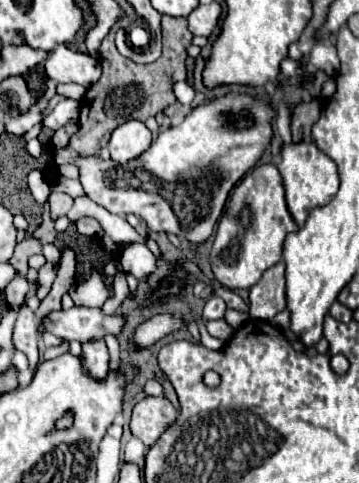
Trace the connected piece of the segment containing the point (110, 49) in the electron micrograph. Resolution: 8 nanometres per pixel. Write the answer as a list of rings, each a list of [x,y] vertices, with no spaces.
[[[163,16],[163,54],[159,60],[151,62],[151,64],[135,64],[131,62],[129,58],[121,56],[115,48],[115,32],[117,32],[117,26],[109,30],[109,34],[101,40],[101,48],[99,48],[99,62],[101,62],[101,68],[103,68],[103,74],[101,78],[87,90],[85,98],[81,100],[81,116],[79,116],[79,132],[71,136],[71,142],[69,142],[69,148],[73,148],[79,156],[91,156],[91,154],[99,154],[101,150],[101,134],[103,134],[103,146],[109,142],[111,138],[111,132],[119,126],[119,124],[125,124],[131,114],[133,114],[133,120],[141,120],[145,122],[149,116],[157,116],[159,112],[163,112],[169,104],[175,104],[177,98],[173,94],[173,84],[179,82],[179,80],[187,80],[187,48],[191,46],[191,40],[193,40],[193,34],[189,32],[187,28],[187,20],[185,18],[173,18],[173,16]]]

